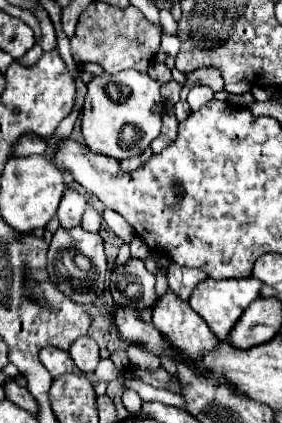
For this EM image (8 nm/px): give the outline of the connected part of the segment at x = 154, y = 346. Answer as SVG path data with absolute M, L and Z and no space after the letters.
M115 306L115 326L119 332L119 338L125 342L141 342L147 350L153 354L165 354L167 344L163 336L155 330L153 324L141 322L135 308L119 308Z

